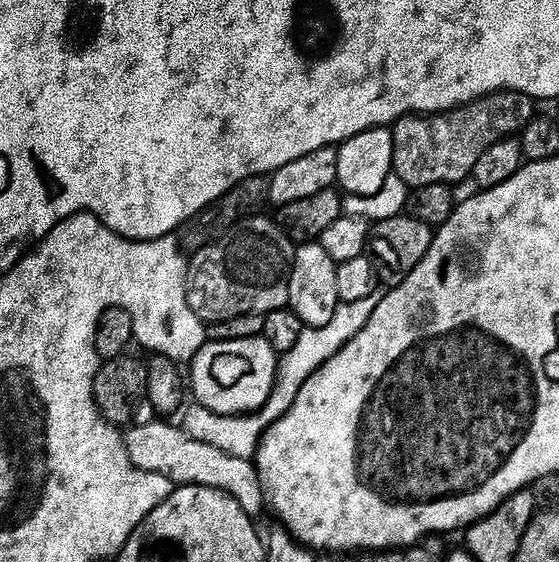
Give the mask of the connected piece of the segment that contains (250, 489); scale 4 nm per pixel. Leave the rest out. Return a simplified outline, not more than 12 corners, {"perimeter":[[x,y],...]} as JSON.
{"perimeter":[[155,419],[127,430],[135,469],[214,487],[253,519],[264,488],[247,457]]}

